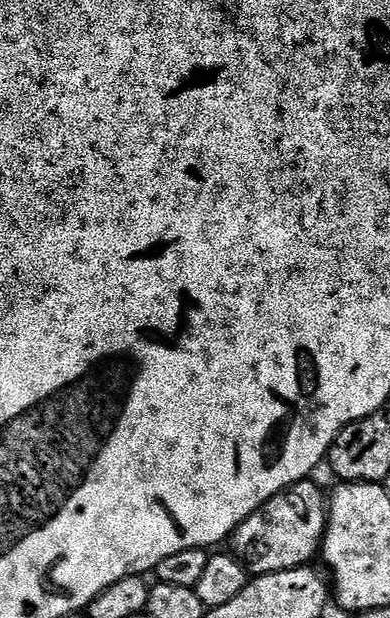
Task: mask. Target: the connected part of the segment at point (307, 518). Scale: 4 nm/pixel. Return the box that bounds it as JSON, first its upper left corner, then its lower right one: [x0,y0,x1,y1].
[231,480,329,576]

